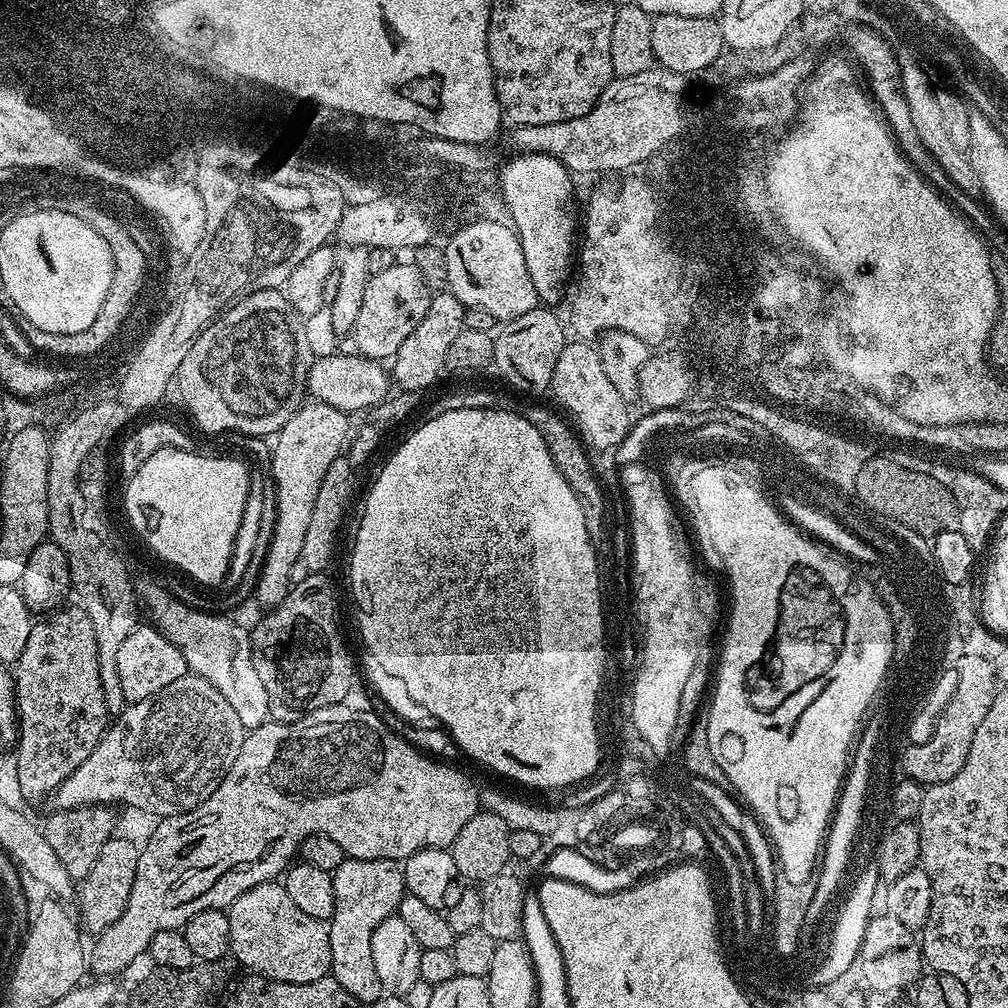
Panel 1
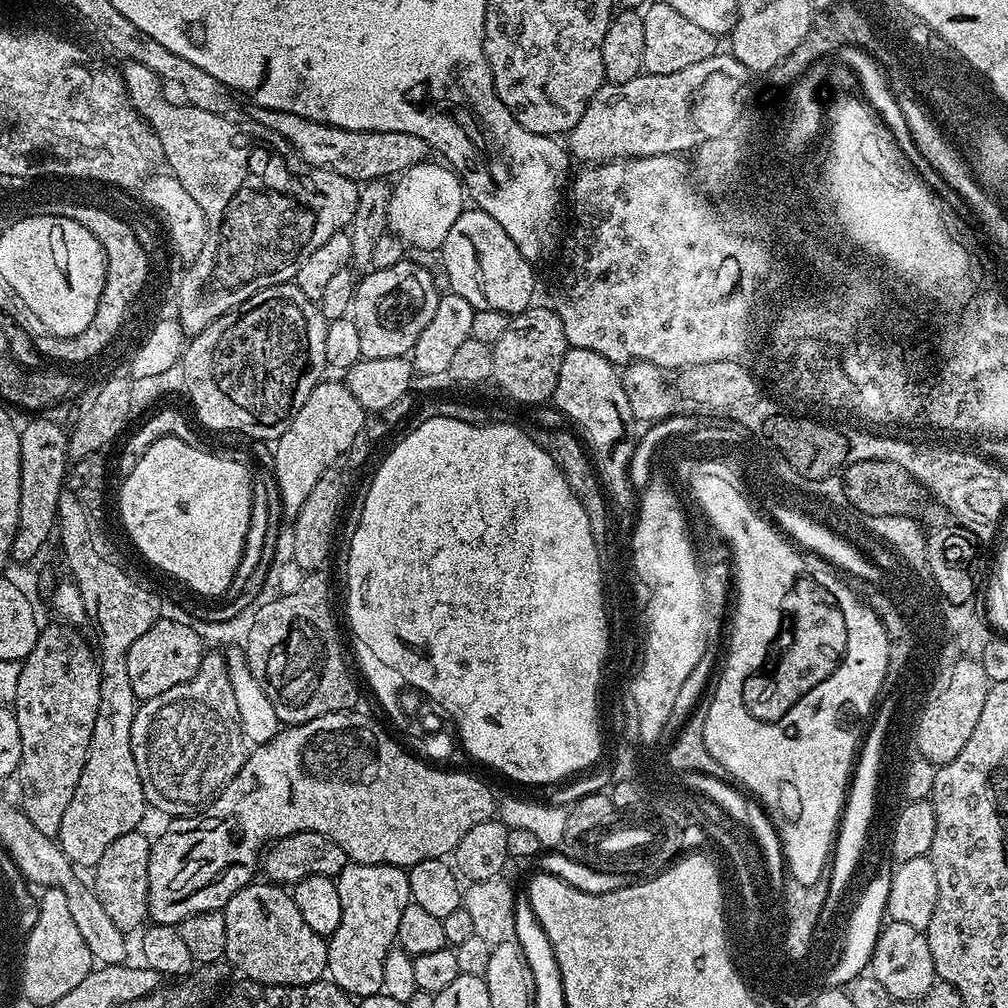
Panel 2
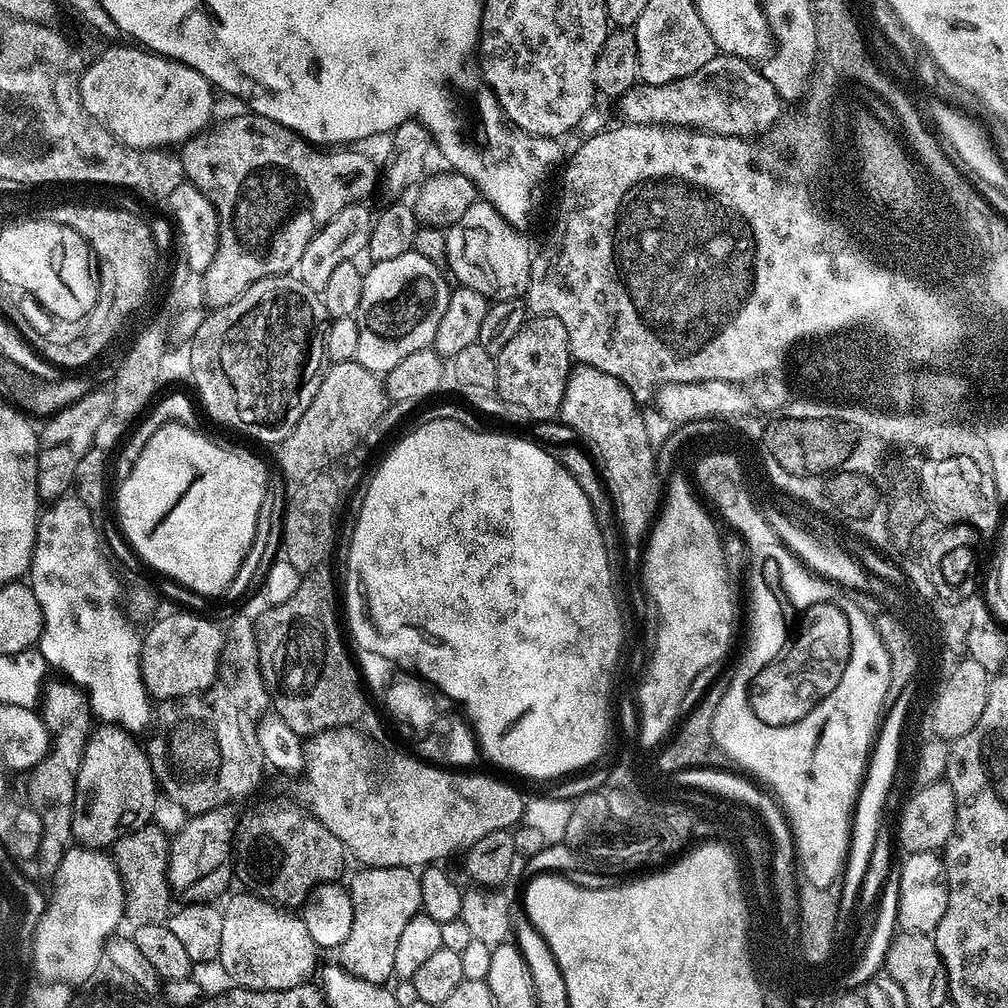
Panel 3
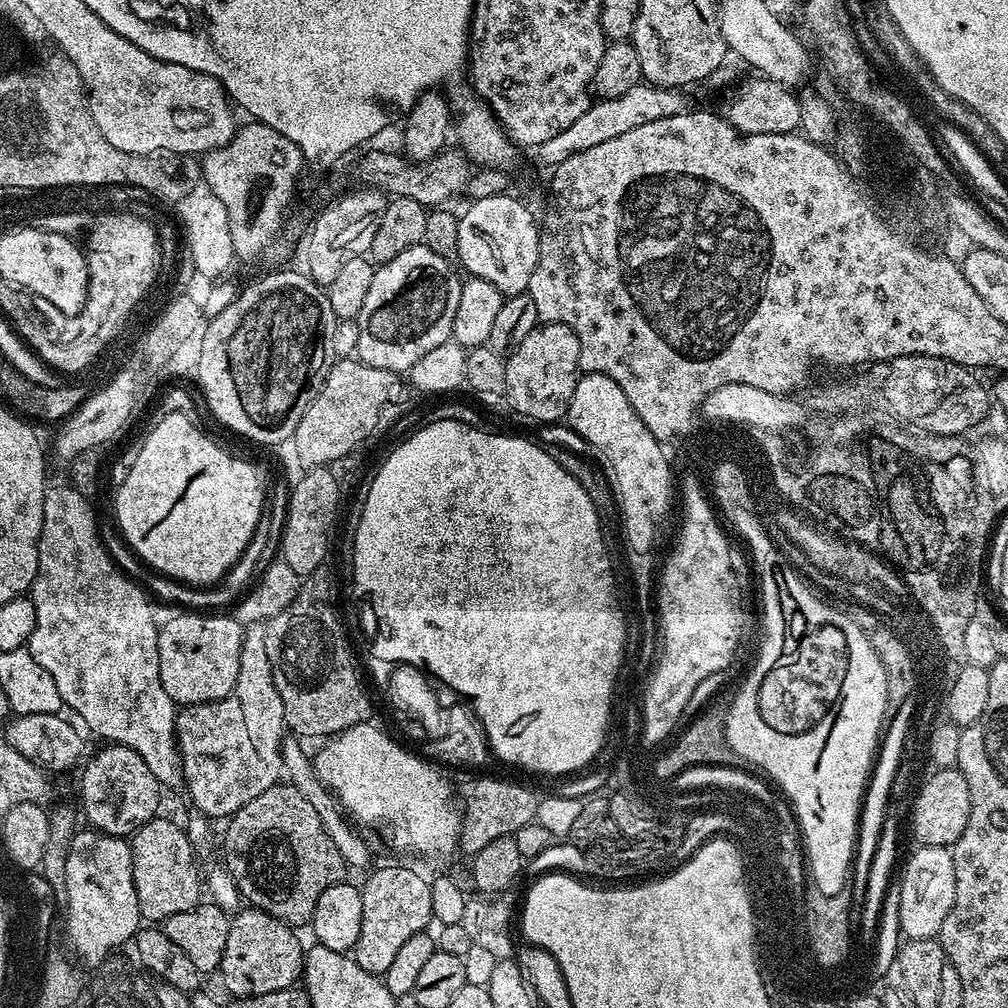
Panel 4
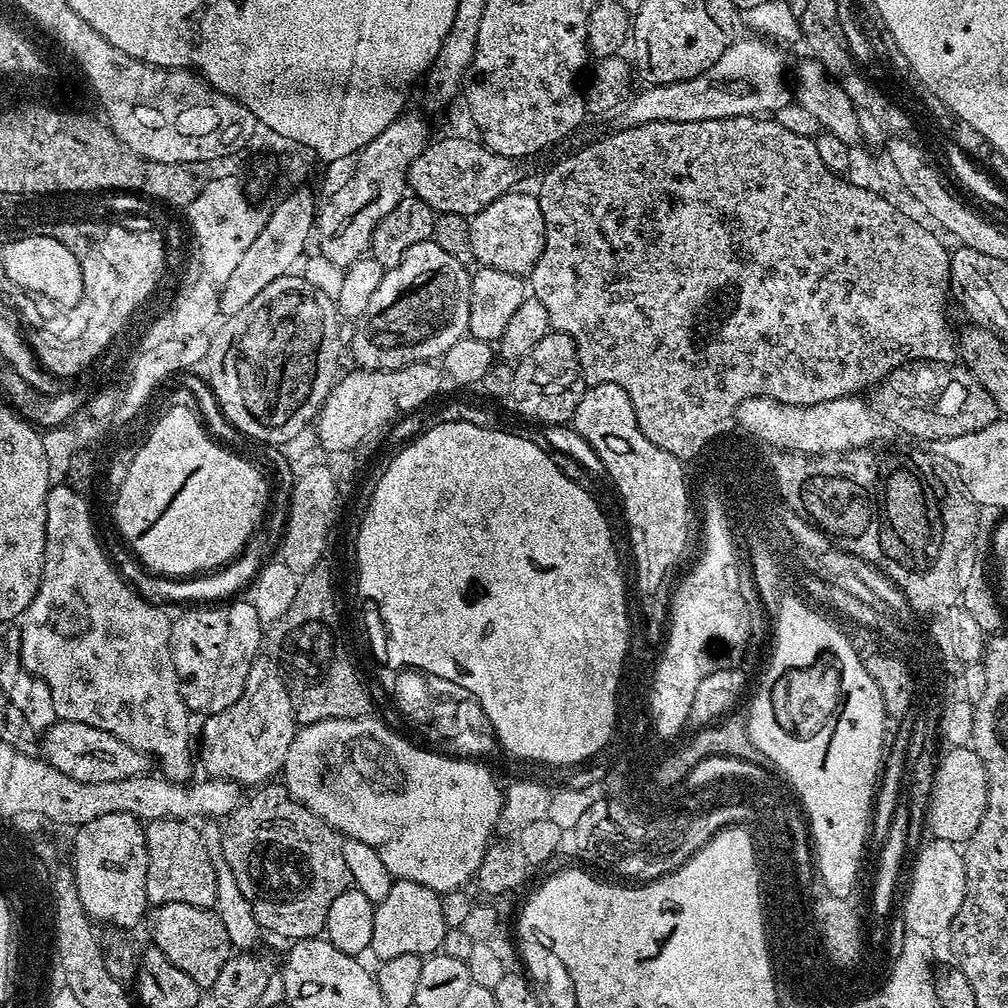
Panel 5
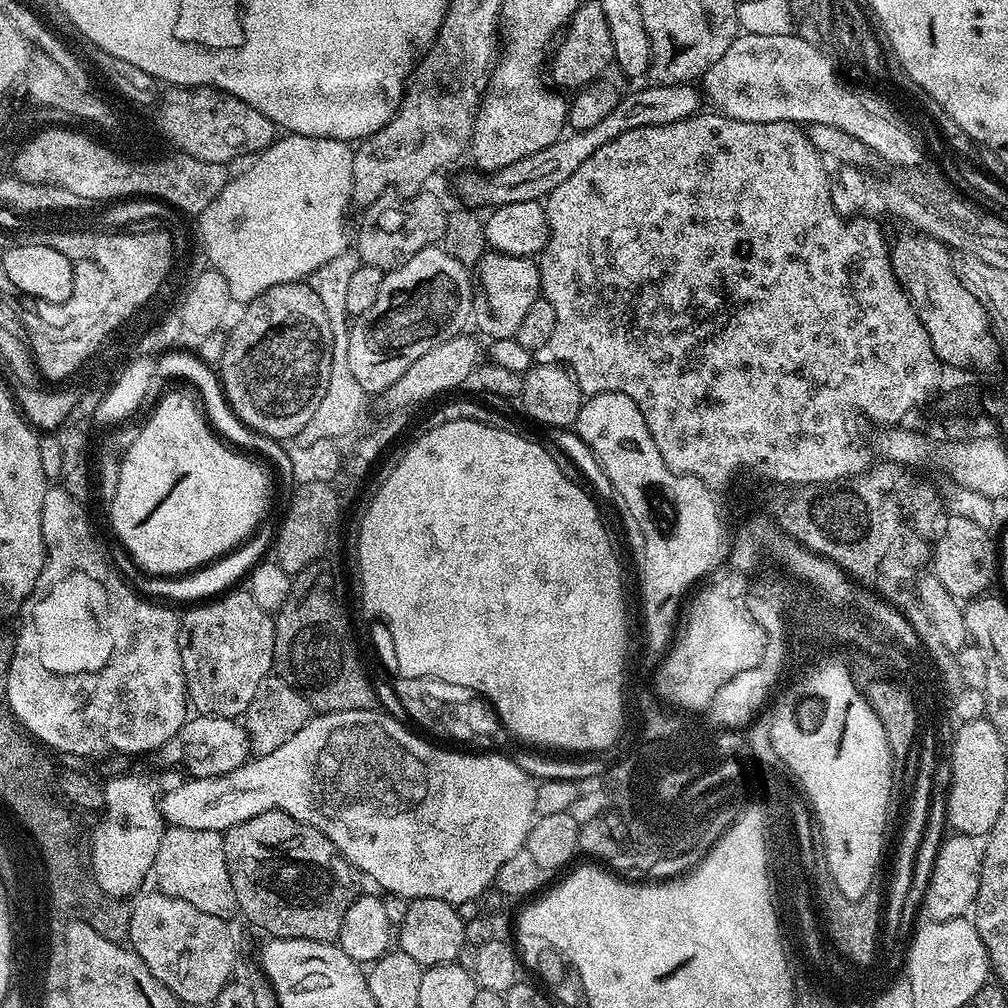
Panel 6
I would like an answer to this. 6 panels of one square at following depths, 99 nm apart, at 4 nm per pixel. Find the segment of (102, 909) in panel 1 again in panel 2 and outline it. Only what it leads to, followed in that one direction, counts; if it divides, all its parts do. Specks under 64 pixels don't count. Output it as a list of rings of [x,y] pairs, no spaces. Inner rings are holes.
[[[137,830],[114,838],[114,842],[106,846],[106,854],[102,854],[94,869],[96,896],[102,902],[106,914],[110,914],[114,926],[118,926],[125,934],[131,934],[136,927],[139,929],[149,919],[148,867],[152,840],[142,833],[143,831]]]

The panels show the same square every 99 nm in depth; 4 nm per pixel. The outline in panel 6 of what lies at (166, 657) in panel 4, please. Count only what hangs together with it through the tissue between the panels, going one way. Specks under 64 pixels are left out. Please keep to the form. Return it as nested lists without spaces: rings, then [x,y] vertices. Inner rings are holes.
[[[232,590],[211,602],[197,603],[193,607],[193,614],[185,620],[183,643],[180,646],[182,670],[191,707],[206,716],[243,717],[250,702],[256,697],[260,683],[273,671],[275,633],[273,617],[258,606],[246,590]]]

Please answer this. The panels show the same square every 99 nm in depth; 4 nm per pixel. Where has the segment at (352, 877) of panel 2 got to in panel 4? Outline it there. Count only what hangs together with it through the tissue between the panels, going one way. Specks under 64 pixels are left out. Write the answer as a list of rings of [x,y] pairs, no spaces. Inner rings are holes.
[[[380,868],[368,876],[360,888],[362,894],[362,930],[358,930],[358,942],[354,959],[362,970],[371,976],[383,977],[394,962],[394,954],[414,934],[425,931],[433,923],[430,906],[430,883],[423,880],[412,868]]]

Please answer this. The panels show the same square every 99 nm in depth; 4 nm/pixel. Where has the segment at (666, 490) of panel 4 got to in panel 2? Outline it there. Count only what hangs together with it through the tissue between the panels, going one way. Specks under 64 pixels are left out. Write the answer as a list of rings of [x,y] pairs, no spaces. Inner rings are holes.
[[[569,347],[562,358],[562,370],[558,370],[558,386],[552,400],[588,449],[600,484],[607,483],[624,498],[630,492],[630,481],[624,482],[630,478],[629,464],[637,446],[638,423],[634,410],[630,410],[630,398],[626,398],[625,381],[616,372],[617,365],[602,358],[602,354]]]

